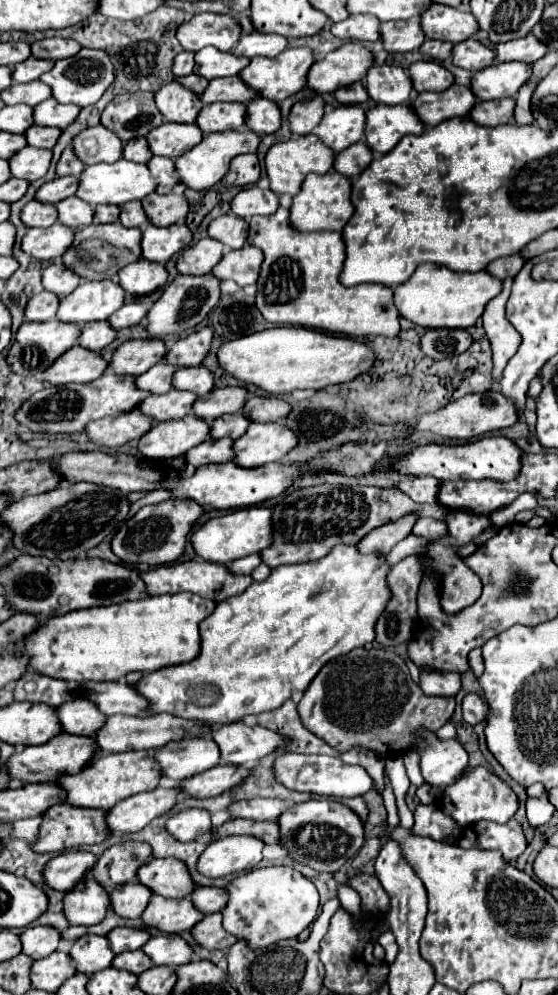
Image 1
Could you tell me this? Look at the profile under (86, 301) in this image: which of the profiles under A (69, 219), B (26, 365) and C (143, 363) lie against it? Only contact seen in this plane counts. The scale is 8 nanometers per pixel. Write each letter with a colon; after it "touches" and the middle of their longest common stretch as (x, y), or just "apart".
A: apart
B: touches (69, 322)
C: apart

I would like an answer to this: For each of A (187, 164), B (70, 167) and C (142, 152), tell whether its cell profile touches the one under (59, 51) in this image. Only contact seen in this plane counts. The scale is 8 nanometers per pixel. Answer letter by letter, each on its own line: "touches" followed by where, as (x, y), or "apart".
A: apart
B: apart
C: apart

